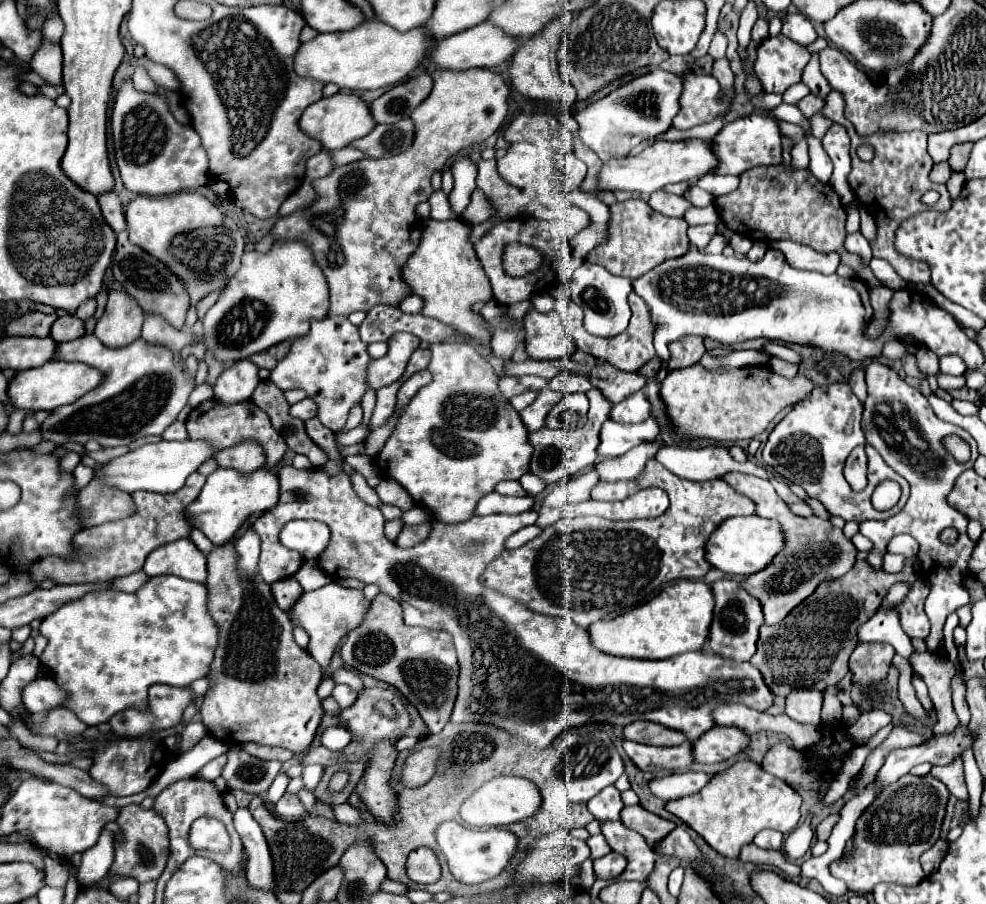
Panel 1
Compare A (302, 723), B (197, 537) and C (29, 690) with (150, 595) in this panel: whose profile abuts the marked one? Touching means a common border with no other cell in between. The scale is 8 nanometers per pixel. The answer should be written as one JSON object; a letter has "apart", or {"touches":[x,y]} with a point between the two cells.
{"A":{"touches":[215,625]},"B":"apart","C":{"touches":[60,688]}}

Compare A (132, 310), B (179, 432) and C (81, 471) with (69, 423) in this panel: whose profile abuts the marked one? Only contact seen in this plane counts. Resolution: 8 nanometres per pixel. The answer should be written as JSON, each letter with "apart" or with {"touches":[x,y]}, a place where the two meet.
{"A":{"touches":[112,347]},"B":{"touches":[167,426]},"C":"apart"}

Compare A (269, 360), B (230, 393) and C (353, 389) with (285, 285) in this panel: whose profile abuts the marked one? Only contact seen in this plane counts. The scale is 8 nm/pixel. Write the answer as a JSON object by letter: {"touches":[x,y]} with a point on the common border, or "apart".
{"A":{"touches":[270,347]},"B":{"touches":[237,361]},"C":{"touches":[309,328]}}

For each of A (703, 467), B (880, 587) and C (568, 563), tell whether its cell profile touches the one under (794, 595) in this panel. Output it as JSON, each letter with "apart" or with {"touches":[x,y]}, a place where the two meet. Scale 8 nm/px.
{"A":{"touches":[744,473]},"B":{"touches":[810,595]},"C":{"touches":[740,493]}}

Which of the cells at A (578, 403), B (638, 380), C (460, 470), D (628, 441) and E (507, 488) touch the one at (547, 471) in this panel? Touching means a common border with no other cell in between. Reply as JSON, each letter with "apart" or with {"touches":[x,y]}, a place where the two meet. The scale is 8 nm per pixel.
{"A":{"touches":[574,428]},"B":{"touches":[603,394]},"C":{"touches":[532,450]},"D":{"touches":[599,437]},"E":"apart"}

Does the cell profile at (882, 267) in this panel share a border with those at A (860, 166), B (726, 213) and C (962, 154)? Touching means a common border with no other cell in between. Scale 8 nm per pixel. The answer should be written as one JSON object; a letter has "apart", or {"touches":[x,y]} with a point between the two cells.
{"A":{"touches":[893,268]},"B":{"touches":[875,275]},"C":"apart"}

